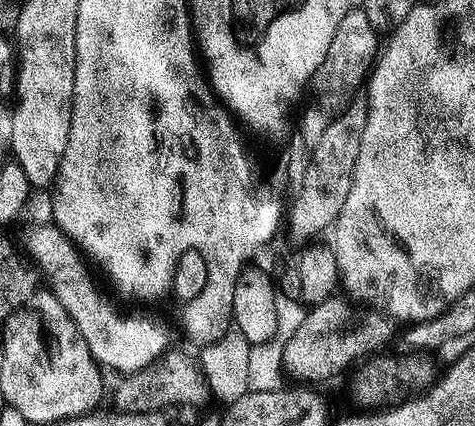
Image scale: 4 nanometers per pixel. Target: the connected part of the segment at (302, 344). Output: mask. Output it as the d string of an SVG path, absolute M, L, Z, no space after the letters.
M340 297L309 306L304 312L301 325L285 343L281 357L283 374L289 380L297 379L300 385L324 383L342 374L355 359L360 361L379 352L383 348L380 346L388 339L388 326L389 320L380 312L357 309L351 302Z

